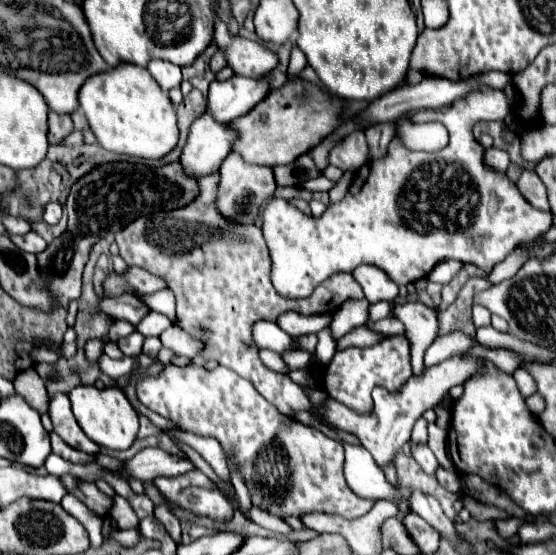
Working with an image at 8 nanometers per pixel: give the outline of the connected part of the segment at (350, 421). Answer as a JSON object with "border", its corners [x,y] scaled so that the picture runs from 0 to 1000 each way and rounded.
{"border":[[[849,623],[845,631],[809,641],[806,649],[766,663],[755,677],[737,677],[737,685],[712,706],[698,706],[694,699],[673,699],[669,703],[669,746],[644,746],[633,735],[612,728],[601,717],[590,717],[583,728],[568,732],[561,750],[568,753],[572,764],[586,764],[594,771],[608,771],[615,778],[637,782],[647,800],[673,822],[673,829],[680,832],[683,843],[691,843],[701,829],[709,829],[716,807],[723,807],[727,796],[737,793],[745,760],[770,739],[788,732],[799,714],[806,710],[806,703],[820,692],[835,692],[842,681],[856,677],[867,670],[871,656],[888,656],[899,670],[906,674],[924,674],[932,663],[939,663],[939,656],[960,656],[968,649],[957,649],[953,641],[928,634],[921,627],[871,627],[871,623]]]}

